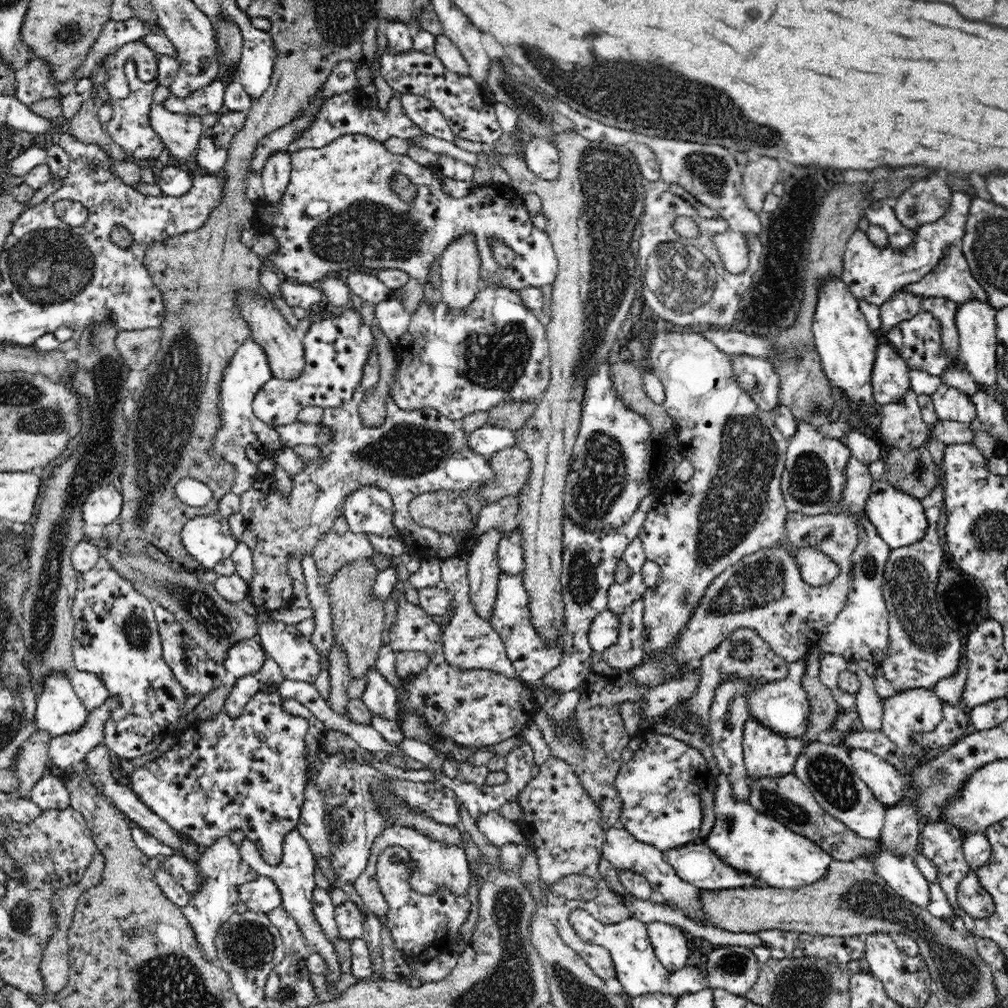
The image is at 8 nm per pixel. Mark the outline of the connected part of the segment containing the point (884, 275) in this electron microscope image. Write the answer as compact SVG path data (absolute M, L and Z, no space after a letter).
M954 192L950 206L936 222L913 229L916 240L908 250L894 250L888 246L876 247L870 242L867 232L858 230L849 238L843 256L842 282L855 300L864 300L875 306L885 304L892 294L900 291L904 284L918 282L936 268L948 254L948 248L960 246L965 235L965 224L969 215L971 200L964 192Z

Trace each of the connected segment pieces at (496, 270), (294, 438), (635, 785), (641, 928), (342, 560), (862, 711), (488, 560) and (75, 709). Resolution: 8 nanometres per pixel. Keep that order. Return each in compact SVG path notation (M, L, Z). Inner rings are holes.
M342 135L332 143L327 144L322 148L305 148L301 151L290 153L291 158L291 178L287 184L286 192L279 197L278 201L262 201L261 204L256 205L253 215L253 221L257 225L258 229L262 232L272 233L278 241L278 250L268 256L267 260L271 260L276 268L280 269L286 277L296 278L298 283L311 285L317 285L326 279L326 276L330 276L332 272L338 272L345 268L386 268L400 269L406 272L409 277L418 279L420 283L426 284L428 282L428 273L430 272L434 260L449 248L450 244L456 242L456 240L462 240L466 234L473 234L473 242L475 244L475 250L478 251L479 266L480 266L480 286L490 288L490 285L500 285L501 288L507 288L508 291L524 291L526 288L540 288L544 284L553 284L555 281L558 270L558 259L549 239L546 229L538 227L531 220L528 210L524 206L524 201L520 195L514 193L508 186L495 184L494 186L478 187L468 196L464 198L452 198L448 196L441 189L441 175L435 170L435 166L418 164L418 161L412 160L407 154L392 154L381 142L374 140L368 135ZM396 176L405 176L411 184L415 187L415 193L411 199L404 199L394 189L394 178ZM490 238L497 238L499 242L503 242L506 246L509 246L515 252L515 260L512 267L501 268L494 257L492 257L492 247L490 247Z
M296 421L285 427L275 427L272 429L280 435L284 447L295 447L296 445L322 446L332 440L332 433L328 427L322 425L307 424Z
M653 730L639 731L629 740L615 781L616 792L623 804L619 814L619 825L639 843L655 847L663 854L673 851L674 848L699 842L700 824L702 824L700 792L707 786L711 777L704 756L692 745L671 735L655 733Z
M575 909L569 918L572 929L576 931L580 939L600 944L609 950L615 966L615 976L622 985L623 995L631 998L645 994L664 993L671 972L656 956L646 924L629 917L617 924L604 925L582 909Z
M334 530L322 534L314 546L312 557L315 560L318 573L326 579L326 591L329 583L334 580L344 565L352 560L371 557L374 554L372 543L366 533L354 533L350 530L338 534Z
M848 661L848 668L858 675L860 686L855 694L854 708L865 731L877 731L882 728L884 716L884 699L876 693L874 679L856 661Z
M498 529L483 532L478 536L467 562L470 603L474 611L486 620L492 616L498 578L502 573L497 549L502 539L502 533Z
M52 671L37 695L35 730L53 737L80 731L88 723L88 711L62 671Z

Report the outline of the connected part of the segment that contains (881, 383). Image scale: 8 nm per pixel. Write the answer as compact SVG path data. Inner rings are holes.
M879 338L878 349L872 377L873 397L881 405L900 402L911 389L910 367L884 339Z

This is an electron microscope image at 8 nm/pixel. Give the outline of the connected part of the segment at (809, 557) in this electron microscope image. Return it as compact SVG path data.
M794 548L792 556L797 563L797 570L803 574L804 583L810 585L826 584L839 574L838 564L814 548Z

